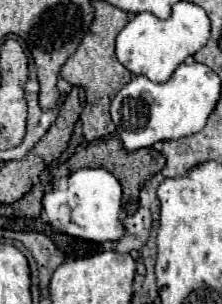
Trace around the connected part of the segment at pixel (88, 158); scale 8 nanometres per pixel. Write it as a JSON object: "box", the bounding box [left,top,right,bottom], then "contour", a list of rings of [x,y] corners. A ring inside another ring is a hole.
{"box":[67,136,161,204],"contour":[[[111,136],[107,140],[95,140],[95,142],[85,142],[77,148],[77,152],[67,160],[67,168],[69,172],[75,172],[79,168],[107,168],[121,184],[123,184],[123,202],[131,204],[131,202],[137,202],[137,196],[139,196],[139,190],[141,186],[157,172],[161,170],[159,168],[159,162],[157,158],[153,158],[153,150],[149,148],[141,148],[137,152],[127,152],[123,146],[121,146],[121,140],[117,136]]]}

